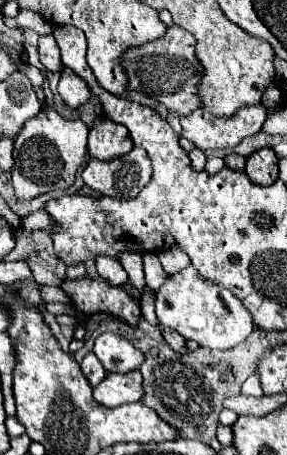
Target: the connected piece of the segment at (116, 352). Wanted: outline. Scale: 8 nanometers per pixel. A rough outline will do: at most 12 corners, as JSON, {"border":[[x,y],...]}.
{"border":[[105,332],[93,352],[107,372],[139,370],[145,354]]}

